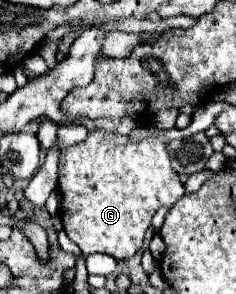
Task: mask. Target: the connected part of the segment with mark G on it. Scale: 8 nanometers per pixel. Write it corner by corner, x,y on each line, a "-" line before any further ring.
93,129
83,143
71,145
59,167
59,191
63,195
59,217
67,237
79,245
83,255
107,253
115,259
129,259
143,245
145,231
157,209
171,209
183,195
185,187
171,167
165,143
157,137
147,137
143,143
129,143
129,137
115,131

